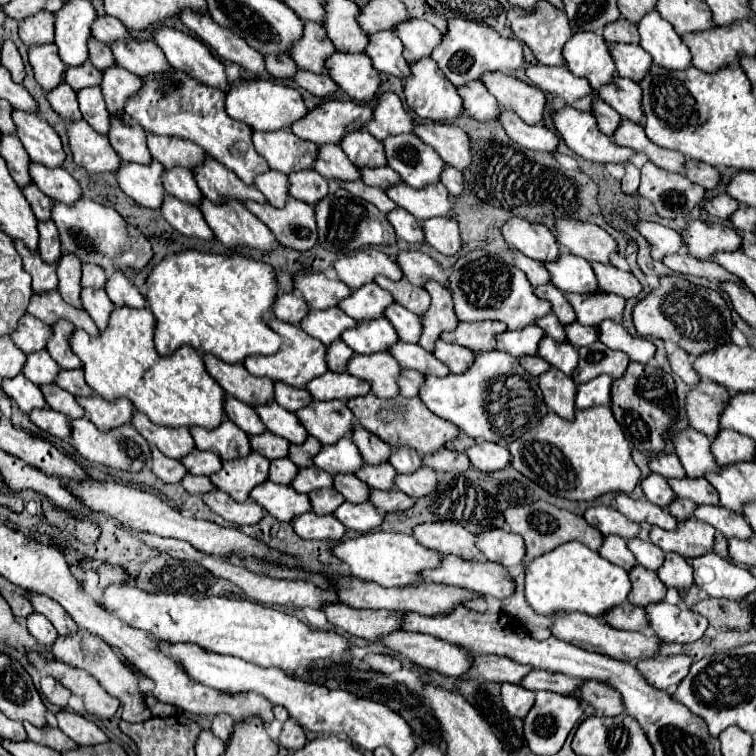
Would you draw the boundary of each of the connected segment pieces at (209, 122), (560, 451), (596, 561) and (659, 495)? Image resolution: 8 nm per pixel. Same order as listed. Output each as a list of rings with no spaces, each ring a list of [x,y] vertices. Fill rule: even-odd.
[[[174,70],[164,76],[148,76],[142,90],[128,100],[126,114],[134,116],[134,120],[150,134],[190,140],[202,146],[208,156],[232,170],[244,184],[252,184],[254,176],[258,176],[258,172],[268,172],[270,166],[254,150],[252,128],[226,116],[224,100],[226,94],[222,90],[198,84],[188,74]]]
[[[608,406],[576,410],[576,418],[572,422],[560,418],[554,412],[548,412],[538,428],[524,432],[518,440],[510,444],[512,466],[526,478],[536,482],[540,488],[544,488],[546,492],[566,500],[596,500],[608,492],[632,494],[640,482],[640,468],[634,464],[630,452],[632,452],[630,444]]]
[[[582,542],[562,544],[526,566],[526,600],[536,614],[544,616],[584,612],[594,618],[604,618],[612,608],[628,600],[630,588],[632,584],[624,568],[610,564]]]
[[[650,474],[648,478],[644,478],[642,480],[642,490],[644,490],[646,498],[660,508],[668,508],[672,504],[672,500],[676,498],[672,488],[668,486],[668,482],[658,474]]]

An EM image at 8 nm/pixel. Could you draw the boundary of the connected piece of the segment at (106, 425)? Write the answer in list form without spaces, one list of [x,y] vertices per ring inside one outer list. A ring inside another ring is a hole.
[[[90,396],[90,398],[76,398],[78,404],[86,410],[90,422],[98,428],[108,432],[110,428],[120,428],[124,424],[132,422],[134,416],[134,406],[130,400],[116,400],[116,402],[106,402],[102,396]]]

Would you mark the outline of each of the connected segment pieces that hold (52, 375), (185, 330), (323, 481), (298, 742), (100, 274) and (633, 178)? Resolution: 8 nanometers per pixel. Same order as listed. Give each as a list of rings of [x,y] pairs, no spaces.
[[[40,350],[40,352],[30,354],[28,360],[26,360],[26,366],[24,366],[24,376],[30,382],[34,382],[36,386],[54,384],[58,372],[60,372],[58,364],[54,364],[52,356],[46,350]]]
[[[186,250],[166,256],[148,276],[148,306],[156,316],[156,350],[160,356],[172,356],[182,346],[192,346],[200,354],[214,354],[226,364],[242,364],[248,356],[272,356],[280,350],[280,336],[268,326],[272,306],[278,298],[278,280],[274,268],[260,260],[244,258],[240,254],[218,256]]]
[[[304,468],[298,472],[298,476],[292,482],[296,492],[302,494],[310,494],[314,490],[322,490],[322,488],[332,488],[334,486],[334,478],[328,472],[322,472],[320,468]]]
[[[292,718],[286,720],[286,722],[284,722],[284,728],[282,728],[282,732],[280,732],[278,744],[284,746],[288,752],[300,750],[300,748],[306,744],[306,736],[304,736],[302,726],[300,726],[296,720],[292,720]]]
[[[86,264],[82,266],[82,286],[84,288],[104,288],[108,276],[102,268],[94,266],[94,264]]]
[[[626,164],[626,174],[622,178],[622,192],[630,196],[638,196],[638,184],[640,184],[640,170],[634,164]]]

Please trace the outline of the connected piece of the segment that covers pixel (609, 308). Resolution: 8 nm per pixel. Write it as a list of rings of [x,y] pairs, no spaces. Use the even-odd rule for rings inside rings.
[[[596,292],[596,294],[566,294],[572,308],[576,310],[578,322],[582,326],[598,326],[602,320],[620,322],[624,314],[626,300],[616,294]]]

